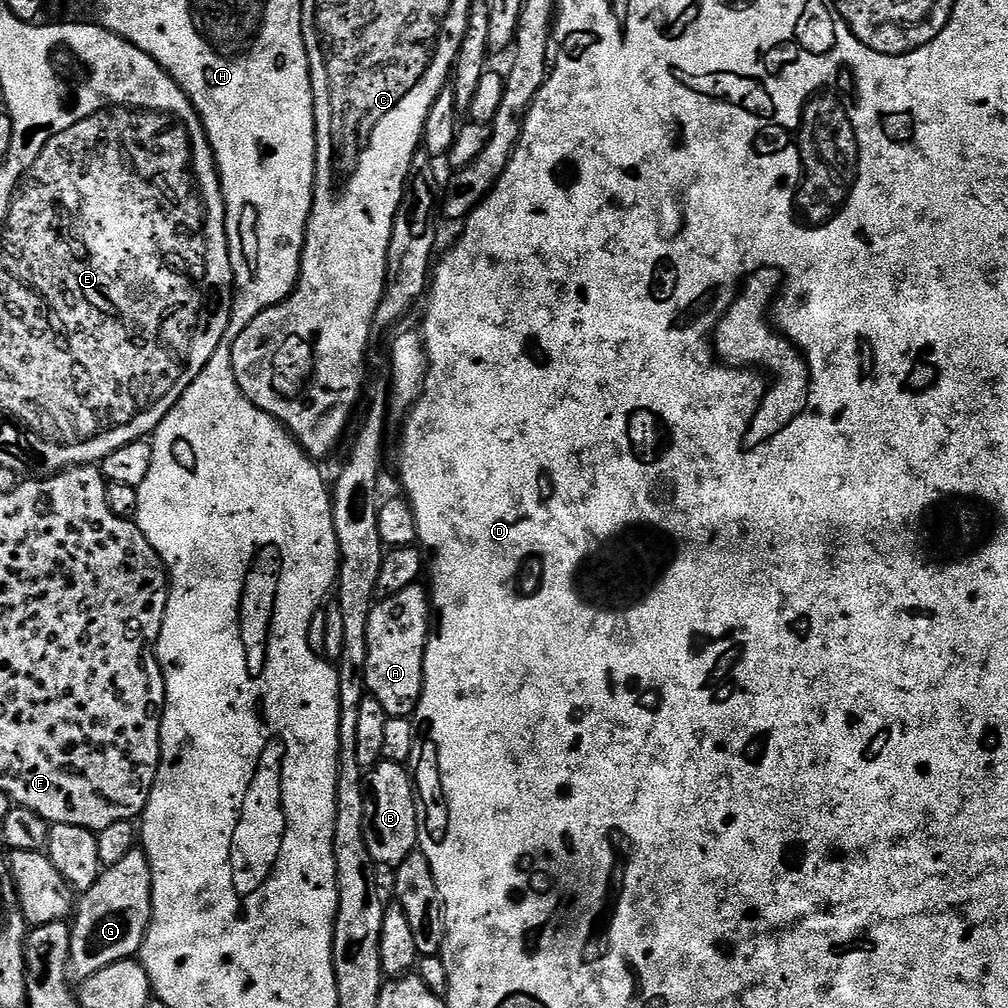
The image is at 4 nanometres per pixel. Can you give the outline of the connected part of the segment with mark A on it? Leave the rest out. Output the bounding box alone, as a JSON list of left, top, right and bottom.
[366,586,430,718]

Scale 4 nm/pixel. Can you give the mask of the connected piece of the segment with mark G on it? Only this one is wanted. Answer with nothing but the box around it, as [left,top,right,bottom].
[71,846,152,978]

